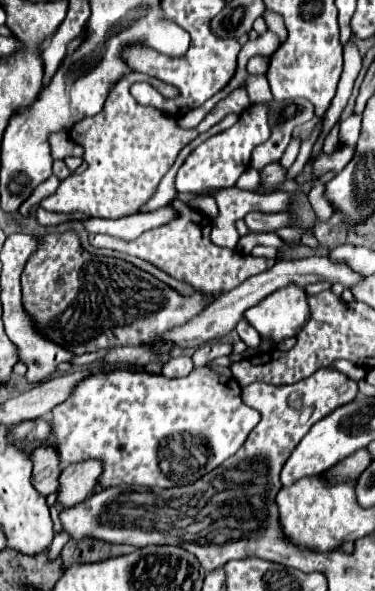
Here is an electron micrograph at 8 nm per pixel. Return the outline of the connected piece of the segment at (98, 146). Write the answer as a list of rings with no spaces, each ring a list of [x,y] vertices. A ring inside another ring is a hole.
[[[143,73],[125,75],[111,89],[103,111],[95,117],[83,118],[69,131],[71,139],[85,149],[83,159],[89,167],[81,175],[71,175],[63,179],[59,189],[41,201],[43,209],[55,213],[83,211],[87,215],[103,219],[119,219],[125,215],[133,215],[155,193],[159,181],[175,163],[179,151],[187,143],[191,143],[201,131],[209,131],[225,115],[241,113],[243,109],[247,109],[247,93],[245,89],[237,89],[233,91],[233,95],[219,101],[215,109],[193,131],[185,131],[183,127],[177,127],[173,117],[163,115],[157,109],[143,107],[133,99],[129,87],[137,81],[151,81],[151,77]]]

